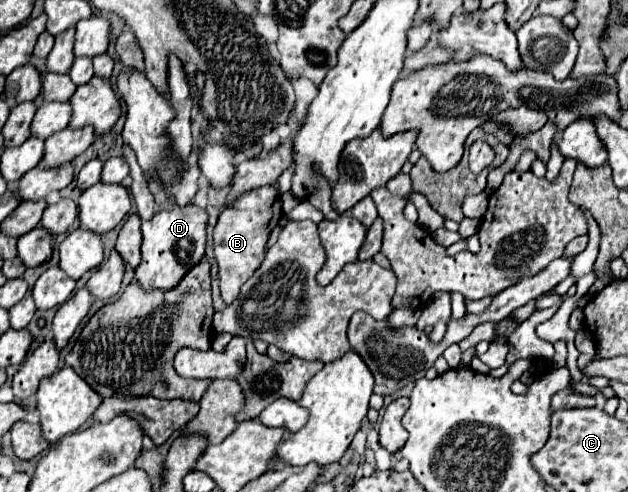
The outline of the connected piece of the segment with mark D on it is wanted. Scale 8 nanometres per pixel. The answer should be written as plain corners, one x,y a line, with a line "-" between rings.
170,199
170,207
158,211
150,221
142,221
142,263
136,269
134,279
144,289
170,289
174,287
192,265
196,265
206,249
208,211
190,203
180,207

